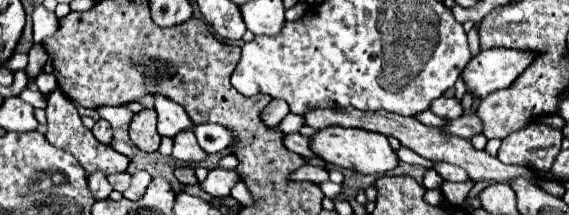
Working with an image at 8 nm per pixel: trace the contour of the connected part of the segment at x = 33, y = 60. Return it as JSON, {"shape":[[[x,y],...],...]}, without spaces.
{"shape":[[[33,45],[31,51],[29,51],[29,65],[25,67],[25,73],[27,73],[27,79],[29,83],[35,83],[37,79],[37,71],[43,71],[41,67],[45,67],[47,63],[47,51],[43,51],[43,45]]]}

